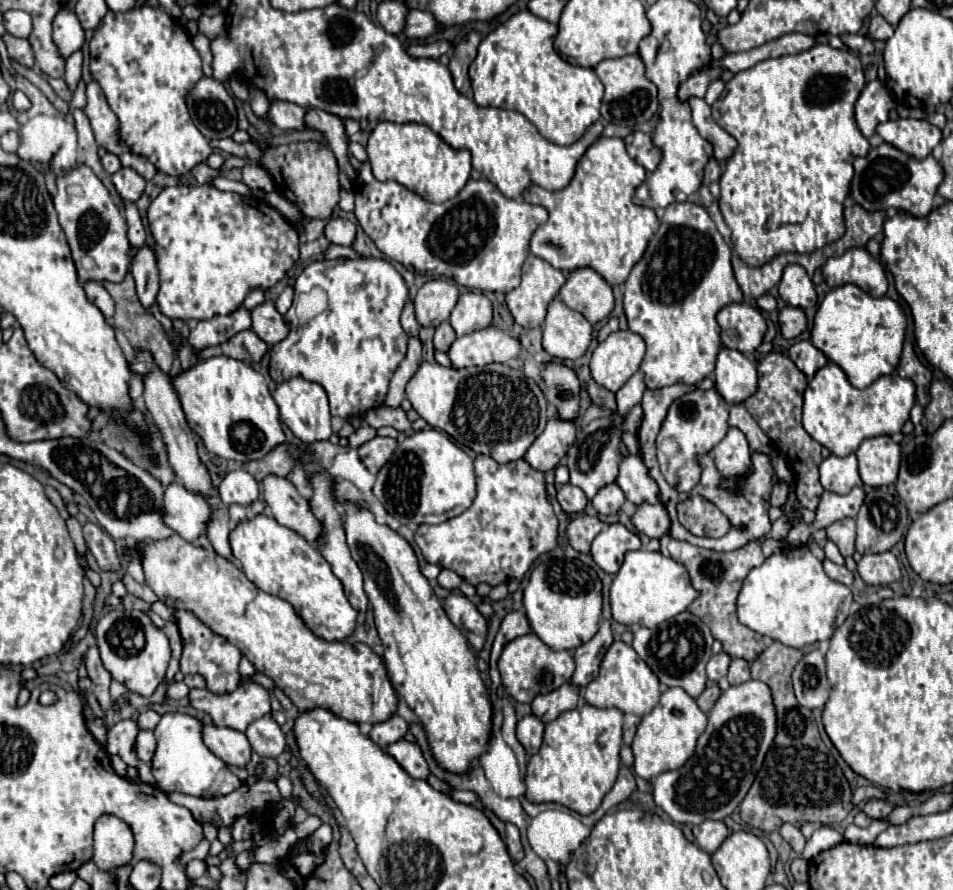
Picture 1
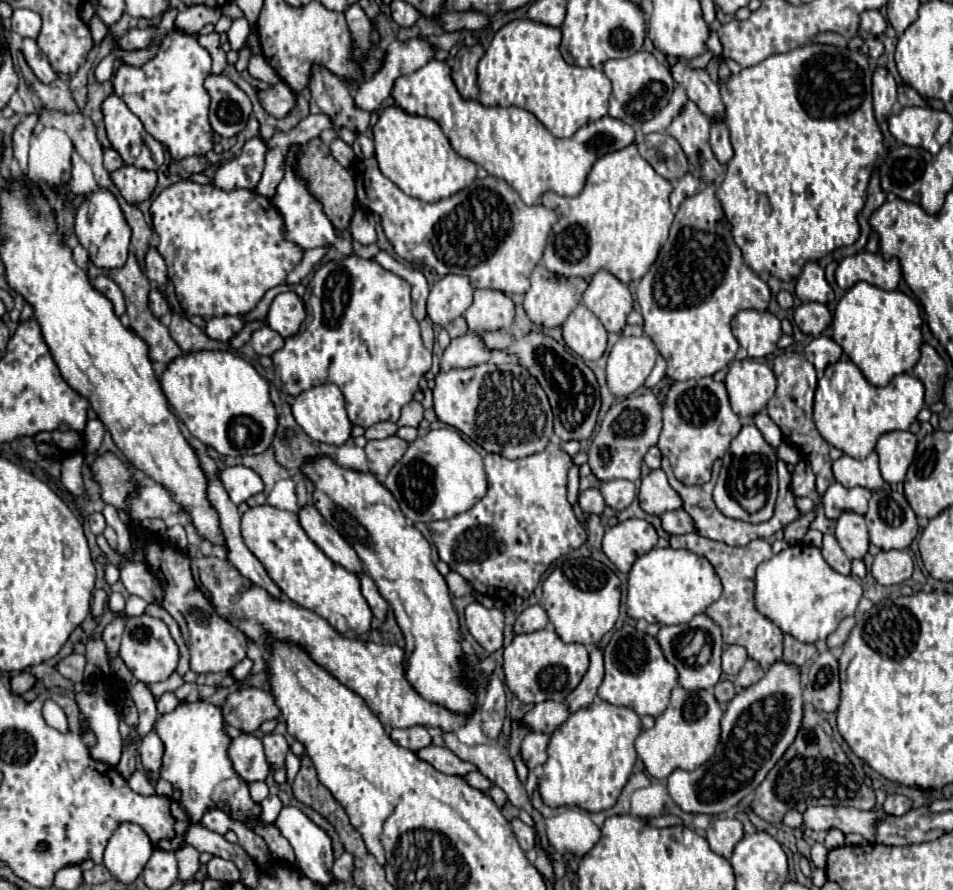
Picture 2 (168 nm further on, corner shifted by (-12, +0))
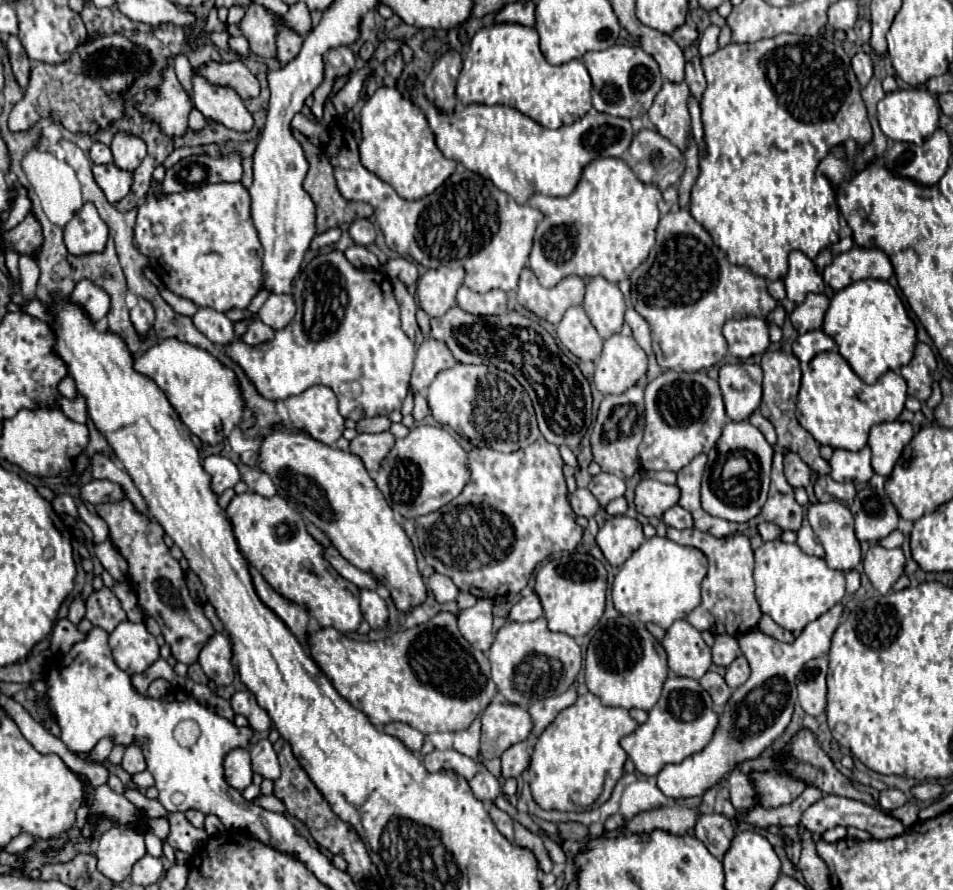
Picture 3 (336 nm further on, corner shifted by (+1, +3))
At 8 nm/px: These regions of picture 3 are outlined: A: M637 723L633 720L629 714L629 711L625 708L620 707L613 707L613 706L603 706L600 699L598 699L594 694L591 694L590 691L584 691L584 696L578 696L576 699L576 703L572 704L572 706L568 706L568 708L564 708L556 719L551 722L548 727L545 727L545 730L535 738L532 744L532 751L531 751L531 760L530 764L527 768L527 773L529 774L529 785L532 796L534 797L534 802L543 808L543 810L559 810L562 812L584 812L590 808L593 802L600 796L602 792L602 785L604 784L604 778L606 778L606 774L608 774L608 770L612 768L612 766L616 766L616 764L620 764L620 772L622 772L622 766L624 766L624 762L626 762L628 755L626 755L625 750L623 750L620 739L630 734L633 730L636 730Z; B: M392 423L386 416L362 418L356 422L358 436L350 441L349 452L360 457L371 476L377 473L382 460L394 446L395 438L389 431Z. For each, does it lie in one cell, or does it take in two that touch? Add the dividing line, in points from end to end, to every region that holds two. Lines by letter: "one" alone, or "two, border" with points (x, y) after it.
A: one
B: two, border (388, 431), (373, 432), (358, 433)

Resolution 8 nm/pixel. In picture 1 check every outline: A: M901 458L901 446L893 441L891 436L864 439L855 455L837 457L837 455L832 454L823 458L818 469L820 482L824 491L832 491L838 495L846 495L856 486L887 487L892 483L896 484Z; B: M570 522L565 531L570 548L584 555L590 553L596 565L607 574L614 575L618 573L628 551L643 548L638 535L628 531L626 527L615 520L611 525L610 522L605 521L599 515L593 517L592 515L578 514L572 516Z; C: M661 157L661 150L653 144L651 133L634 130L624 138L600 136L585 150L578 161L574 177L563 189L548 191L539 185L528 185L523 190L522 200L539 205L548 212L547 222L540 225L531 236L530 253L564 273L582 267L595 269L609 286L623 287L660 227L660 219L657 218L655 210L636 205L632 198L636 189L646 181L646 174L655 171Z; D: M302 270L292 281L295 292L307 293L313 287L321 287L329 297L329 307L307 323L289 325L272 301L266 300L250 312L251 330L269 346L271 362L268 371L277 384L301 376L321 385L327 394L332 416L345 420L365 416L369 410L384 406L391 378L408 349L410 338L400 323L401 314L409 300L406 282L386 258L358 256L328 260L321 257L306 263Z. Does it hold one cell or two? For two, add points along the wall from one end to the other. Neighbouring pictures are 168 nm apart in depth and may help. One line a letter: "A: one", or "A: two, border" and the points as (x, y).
A: two, border (855, 455), (857, 471), (862, 485)
B: two, border (607, 522), (592, 539), (590, 552)
C: two, border (624, 138), (623, 142), (626, 152), (647, 172)
D: two, border (288, 325), (286, 335), (269, 347)

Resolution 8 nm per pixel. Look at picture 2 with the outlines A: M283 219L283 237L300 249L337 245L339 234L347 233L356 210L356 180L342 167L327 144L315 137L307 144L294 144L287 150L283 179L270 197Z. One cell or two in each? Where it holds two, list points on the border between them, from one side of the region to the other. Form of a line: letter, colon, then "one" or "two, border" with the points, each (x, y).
A: two, border (301, 145), (295, 170), (307, 181), (309, 191), (319, 201), (324, 214), (338, 232)

